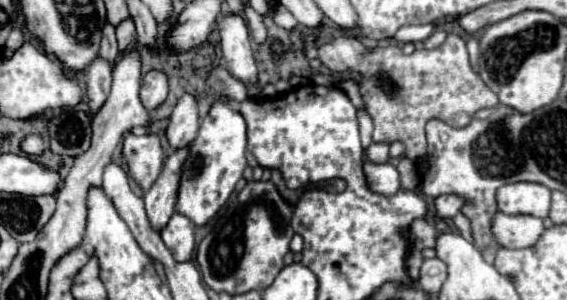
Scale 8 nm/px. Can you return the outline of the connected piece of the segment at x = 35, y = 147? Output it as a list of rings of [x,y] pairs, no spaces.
[[[28,135],[24,139],[24,143],[22,143],[22,149],[26,153],[30,153],[30,155],[38,155],[38,153],[42,153],[46,149],[46,139],[40,137],[40,135]]]

